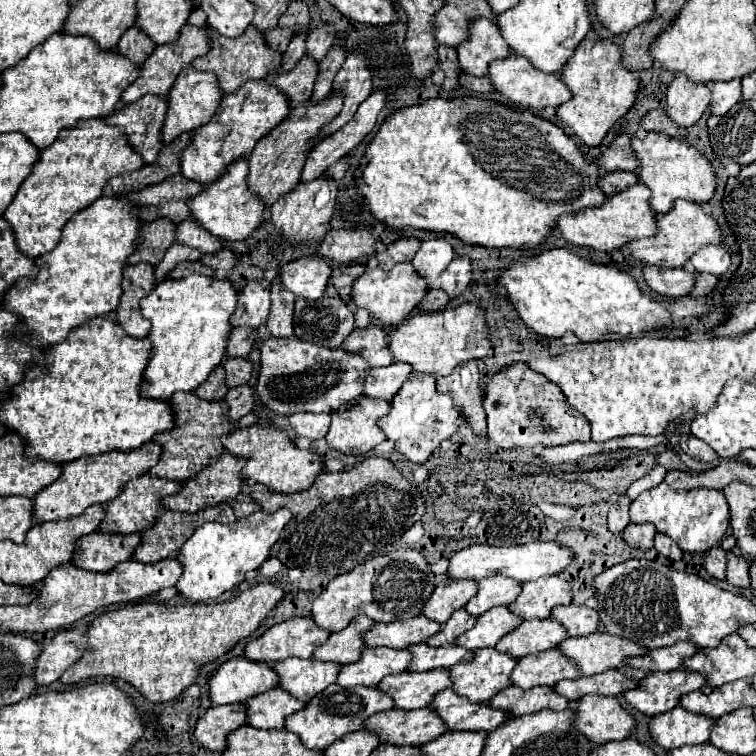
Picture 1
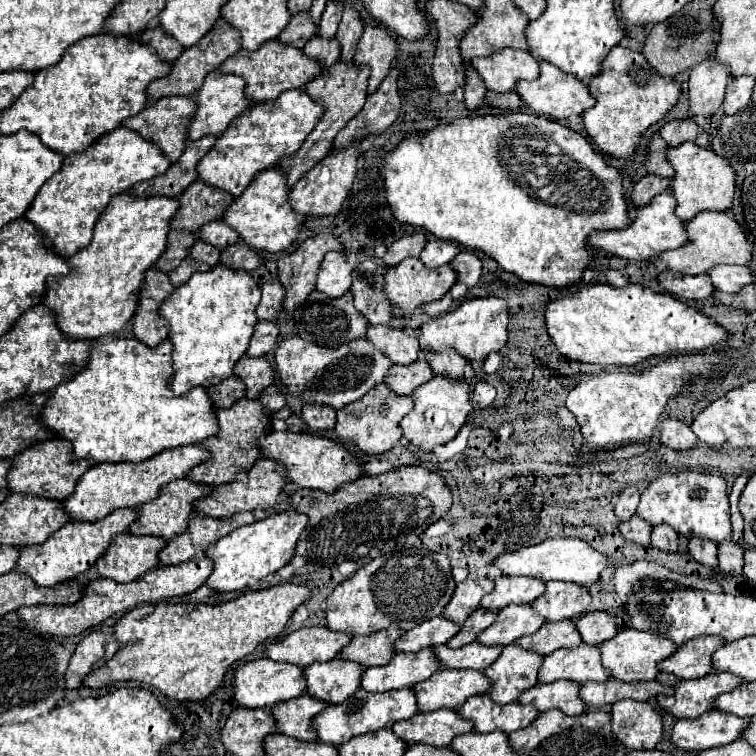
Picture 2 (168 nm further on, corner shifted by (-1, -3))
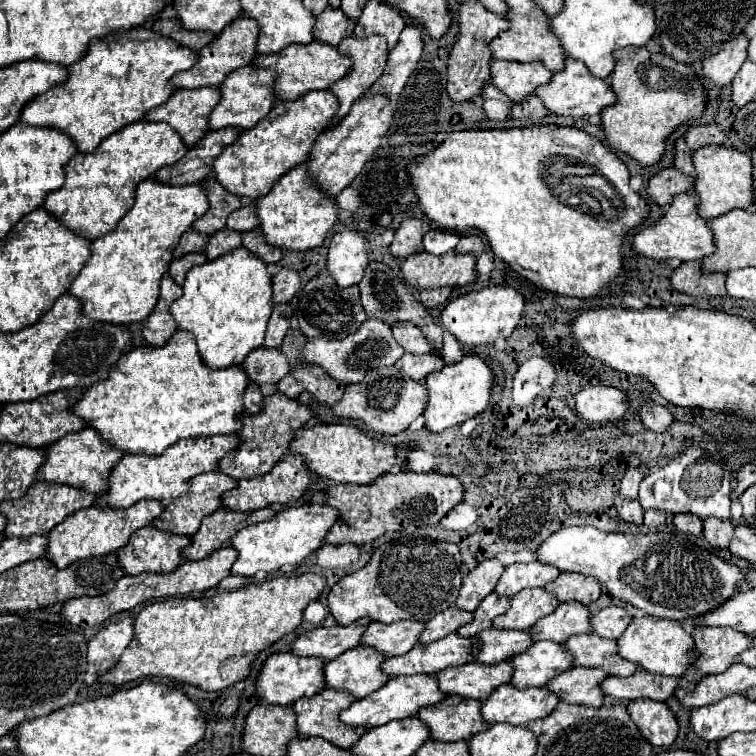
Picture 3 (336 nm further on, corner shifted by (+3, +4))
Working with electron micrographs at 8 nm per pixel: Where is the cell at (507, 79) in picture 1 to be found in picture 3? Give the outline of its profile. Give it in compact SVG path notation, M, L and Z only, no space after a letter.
M567 58L565 60L565 68L559 70L559 72L553 72L551 82L539 86L535 90L535 94L541 98L541 102L545 104L545 108L551 114L557 114L557 116L573 116L573 118L581 118L585 114L597 116L601 112L601 108L605 108L611 102L615 102L615 94L611 92L611 86L605 80L591 76L587 72L585 64L579 62L579 60L573 60L573 58Z

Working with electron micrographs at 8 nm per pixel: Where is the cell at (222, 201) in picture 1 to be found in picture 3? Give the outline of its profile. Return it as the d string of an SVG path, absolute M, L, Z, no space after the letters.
M295 166L289 172L285 172L273 184L267 196L253 200L253 208L255 216L259 218L259 226L263 230L265 240L281 250L309 250L319 246L337 218L333 198L323 194L317 188L317 184L309 180L305 166Z

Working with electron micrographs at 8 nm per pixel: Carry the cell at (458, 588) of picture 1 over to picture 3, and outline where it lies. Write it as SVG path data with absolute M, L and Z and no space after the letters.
M491 558L491 560L481 562L475 570L471 570L463 578L463 586L457 596L457 606L461 610L473 612L479 606L479 602L493 592L499 576L503 574L503 568L505 568L503 564Z

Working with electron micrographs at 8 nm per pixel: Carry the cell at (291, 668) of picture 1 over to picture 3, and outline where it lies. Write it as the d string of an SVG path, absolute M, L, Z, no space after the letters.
M355 646L343 656L325 662L325 686L349 692L353 698L369 696L375 688L381 688L387 678L379 672L379 664L385 660L383 654L367 646Z

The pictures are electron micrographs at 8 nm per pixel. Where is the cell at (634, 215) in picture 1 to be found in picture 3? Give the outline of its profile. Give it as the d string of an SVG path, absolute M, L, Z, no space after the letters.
M693 192L673 196L665 208L665 214L657 222L643 226L631 234L633 248L639 254L653 258L653 260L679 258L679 260L687 262L687 260L699 260L699 258L711 254L715 248L713 236L711 236L711 230L707 228L705 220L695 212L695 204L697 204L697 200L695 200Z

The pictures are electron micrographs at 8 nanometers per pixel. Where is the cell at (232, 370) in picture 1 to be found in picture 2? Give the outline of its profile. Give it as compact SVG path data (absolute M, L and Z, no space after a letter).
M243 357L239 359L233 371L235 371L235 377L245 381L249 399L259 399L261 391L273 385L275 381L271 363L265 357Z

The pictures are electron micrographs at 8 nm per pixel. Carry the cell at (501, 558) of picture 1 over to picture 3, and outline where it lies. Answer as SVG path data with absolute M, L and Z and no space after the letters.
M571 526L553 532L537 550L535 560L565 572L593 576L609 594L633 604L649 616L687 620L723 604L743 580L743 570L723 562L701 540L691 540L679 532L621 534L599 532L593 526Z

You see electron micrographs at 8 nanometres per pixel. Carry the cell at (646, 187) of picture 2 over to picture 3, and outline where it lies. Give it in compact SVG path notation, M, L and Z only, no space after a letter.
M665 168L649 178L647 202L665 206L671 202L671 196L675 196L679 192L689 192L691 184L693 184L691 176L687 176L675 168Z

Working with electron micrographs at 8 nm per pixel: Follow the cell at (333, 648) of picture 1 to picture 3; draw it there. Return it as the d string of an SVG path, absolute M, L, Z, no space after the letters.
M399 620L393 624L371 622L363 632L361 644L385 656L397 656L409 652L409 648L417 644L419 632L423 632L423 624L415 620Z

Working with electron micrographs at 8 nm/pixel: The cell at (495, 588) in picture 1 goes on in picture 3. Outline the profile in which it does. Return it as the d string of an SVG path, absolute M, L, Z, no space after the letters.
M513 564L505 568L501 580L495 586L495 594L513 596L525 588L541 588L555 580L555 576L559 576L559 570L551 568L549 564Z

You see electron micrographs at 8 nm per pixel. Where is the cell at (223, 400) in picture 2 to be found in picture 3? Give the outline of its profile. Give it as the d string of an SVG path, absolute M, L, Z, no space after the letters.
M249 382L249 386L243 392L243 408L247 414L255 414L259 412L261 406L263 406L263 394L259 386L255 386L255 382Z

